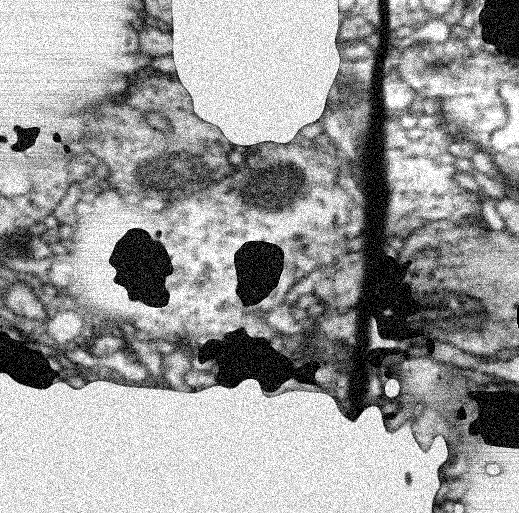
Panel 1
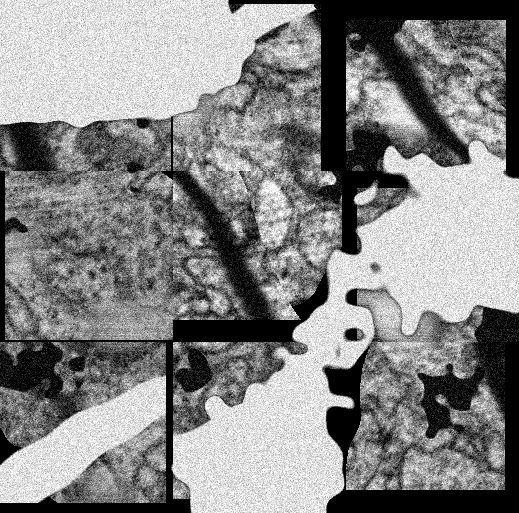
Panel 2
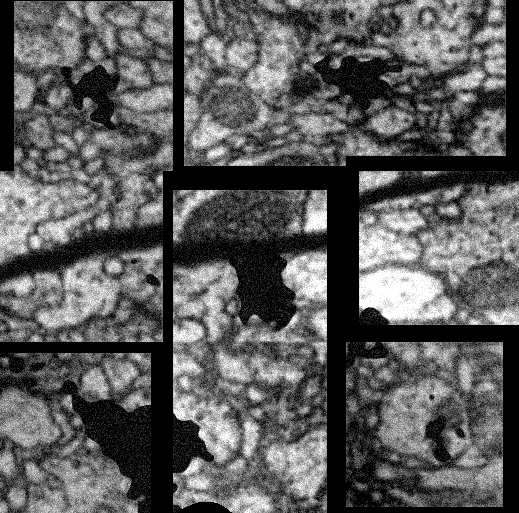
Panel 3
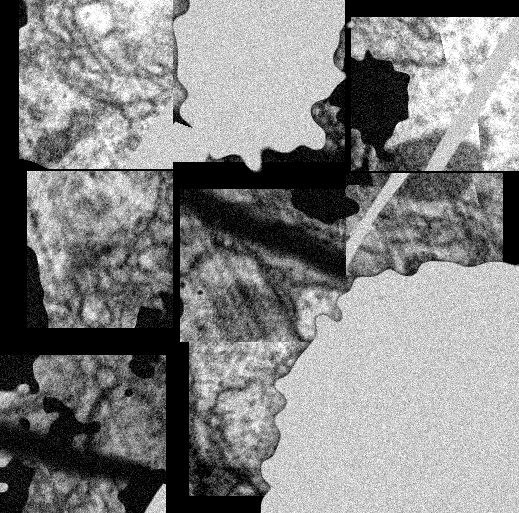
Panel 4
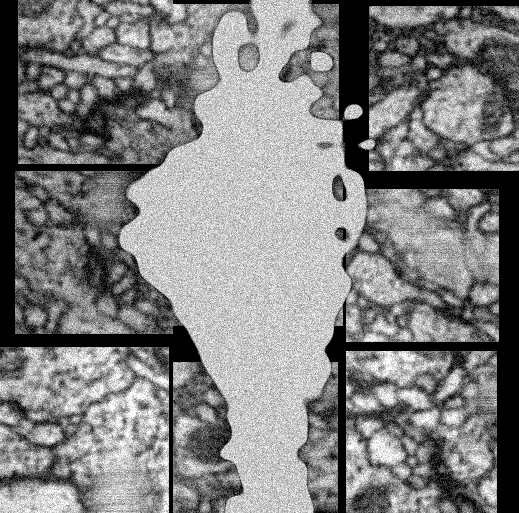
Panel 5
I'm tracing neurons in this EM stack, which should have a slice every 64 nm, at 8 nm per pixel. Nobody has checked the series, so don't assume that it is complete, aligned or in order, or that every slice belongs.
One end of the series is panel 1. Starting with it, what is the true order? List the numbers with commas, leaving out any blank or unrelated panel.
1, 5, 4, 3, 2

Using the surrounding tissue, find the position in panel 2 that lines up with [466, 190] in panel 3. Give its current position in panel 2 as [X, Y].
[438, 449]

